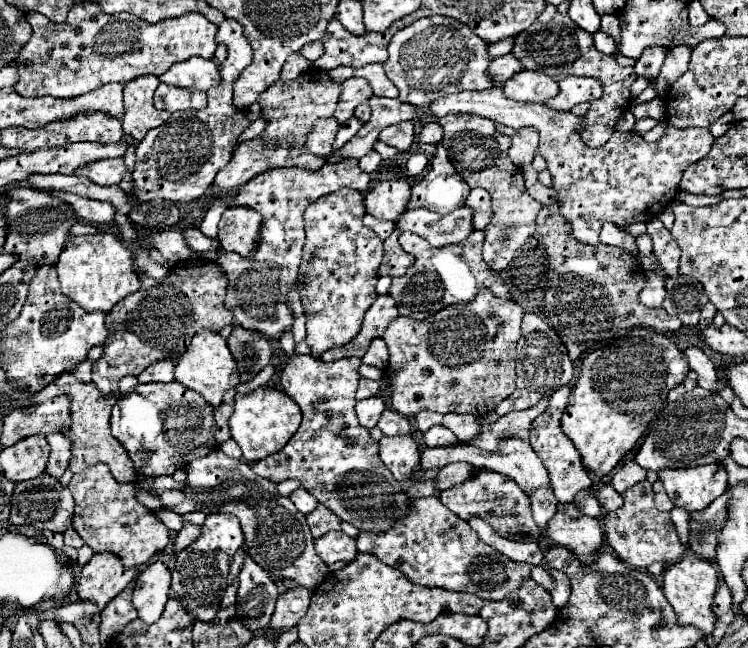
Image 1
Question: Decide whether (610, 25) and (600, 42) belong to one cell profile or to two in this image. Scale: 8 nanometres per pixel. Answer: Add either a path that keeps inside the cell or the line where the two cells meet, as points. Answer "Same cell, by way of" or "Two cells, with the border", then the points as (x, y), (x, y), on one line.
Two cells, with the border (599, 31), (605, 32), (605, 34), (609, 34), (609, 36), (612, 36), (615, 39), (615, 43), (617, 44), (617, 50), (615, 51), (615, 54)

